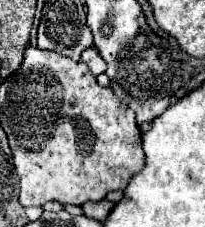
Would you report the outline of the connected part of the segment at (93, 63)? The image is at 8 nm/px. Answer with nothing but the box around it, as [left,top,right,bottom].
[80,48,106,76]

